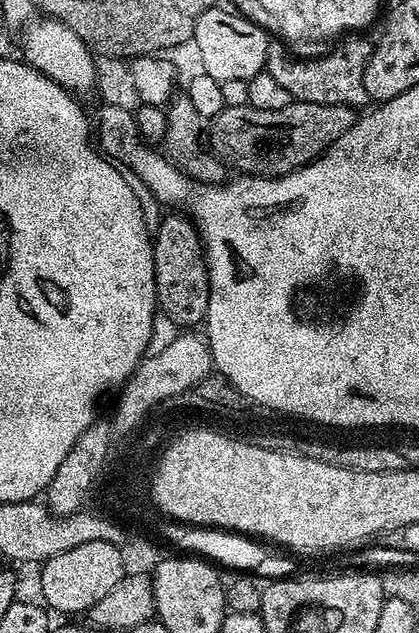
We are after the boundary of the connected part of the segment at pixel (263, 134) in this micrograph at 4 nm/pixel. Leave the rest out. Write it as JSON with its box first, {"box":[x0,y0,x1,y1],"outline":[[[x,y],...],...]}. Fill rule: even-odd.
{"box":[210,100,358,176],"outline":[[[293,100],[290,106],[282,110],[258,110],[257,108],[224,108],[217,116],[210,120],[212,126],[212,140],[210,136],[210,148],[215,155],[232,159],[231,167],[249,176],[285,176],[312,161],[323,156],[329,146],[338,142],[350,126],[358,119],[355,108],[348,108],[344,104],[338,106],[326,106],[318,102],[302,102]]]}

